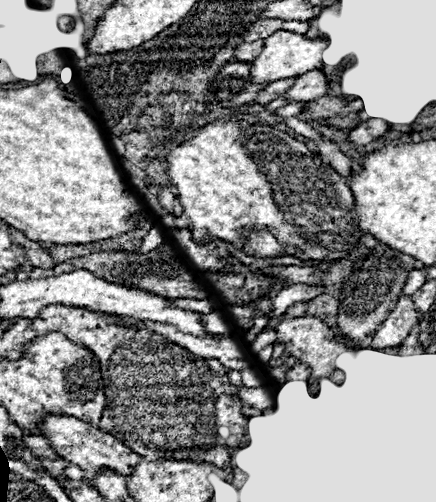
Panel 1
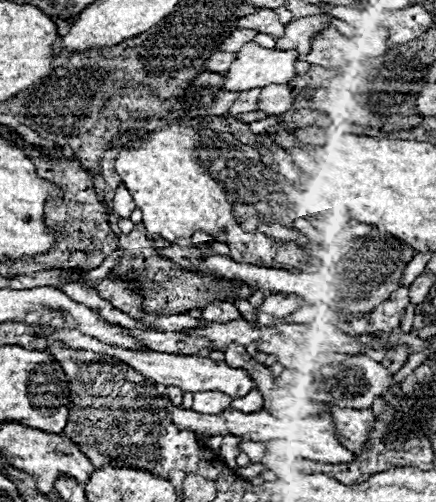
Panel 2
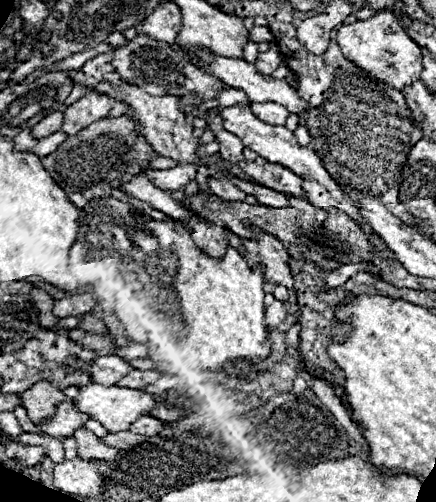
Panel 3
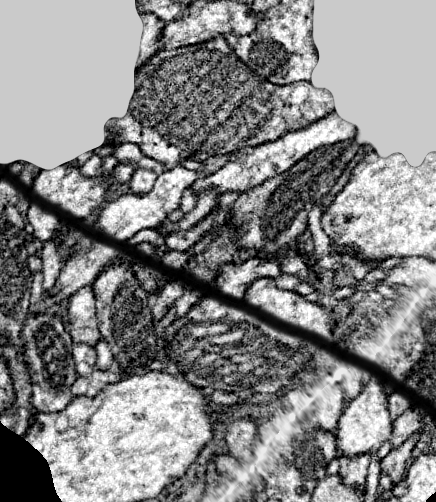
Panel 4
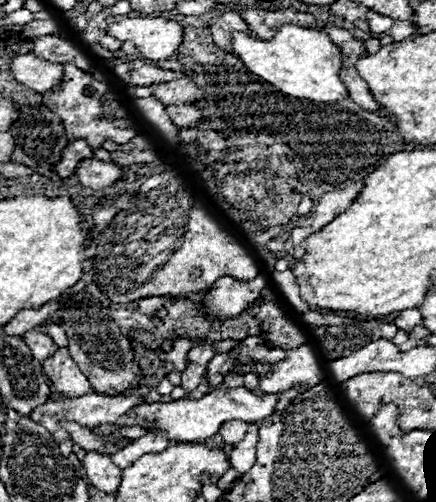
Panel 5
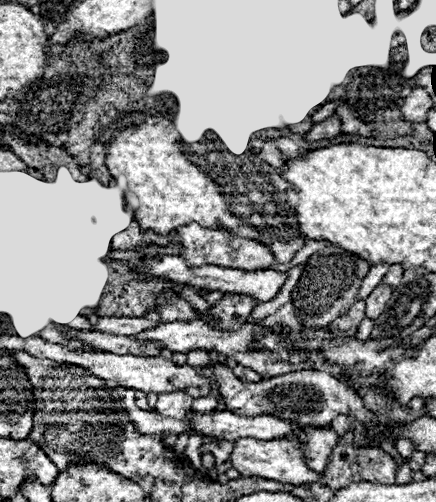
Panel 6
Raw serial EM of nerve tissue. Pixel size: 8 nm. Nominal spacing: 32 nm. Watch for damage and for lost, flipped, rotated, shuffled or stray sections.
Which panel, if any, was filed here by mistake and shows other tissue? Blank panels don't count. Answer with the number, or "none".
none

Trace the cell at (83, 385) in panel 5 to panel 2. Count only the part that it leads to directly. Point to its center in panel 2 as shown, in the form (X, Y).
(387, 317)

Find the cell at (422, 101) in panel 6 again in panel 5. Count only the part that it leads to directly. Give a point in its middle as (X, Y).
(0, 146)

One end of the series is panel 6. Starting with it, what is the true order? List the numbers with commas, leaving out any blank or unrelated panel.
6, 2, 3, 1, 4, 5

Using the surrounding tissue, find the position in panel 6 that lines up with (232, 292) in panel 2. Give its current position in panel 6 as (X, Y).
(191, 293)

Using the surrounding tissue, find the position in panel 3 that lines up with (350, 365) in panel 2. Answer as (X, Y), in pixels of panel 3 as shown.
(139, 78)

